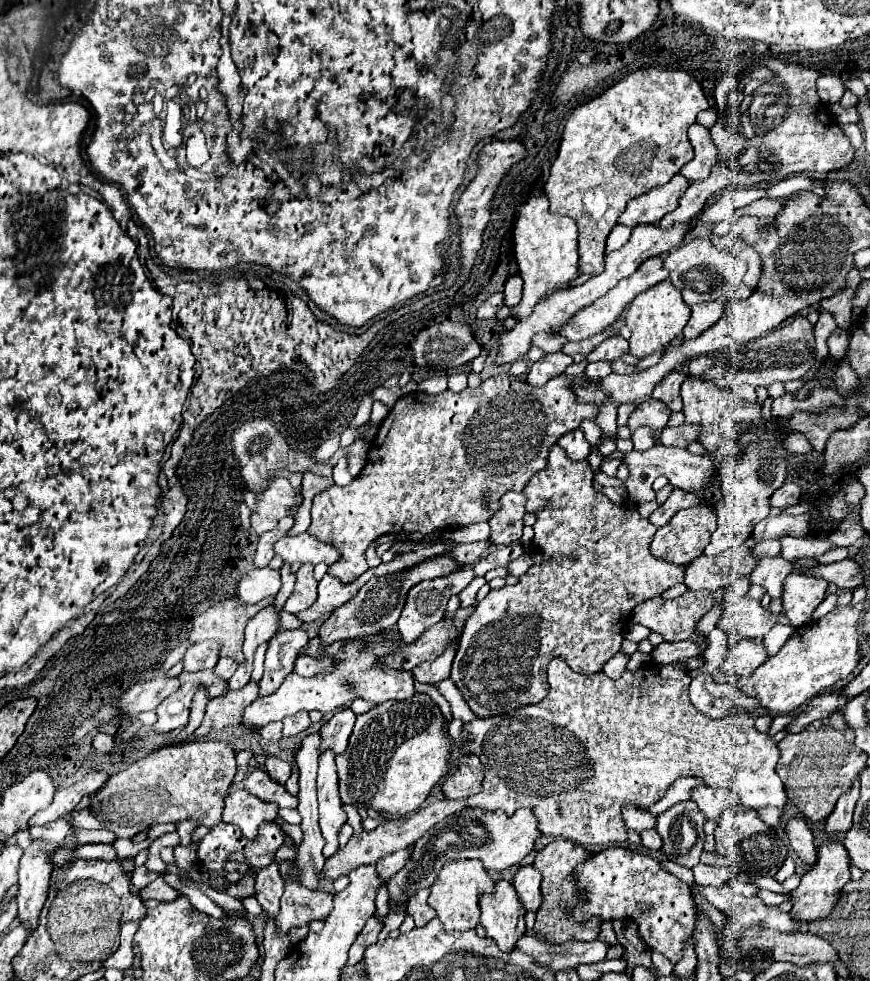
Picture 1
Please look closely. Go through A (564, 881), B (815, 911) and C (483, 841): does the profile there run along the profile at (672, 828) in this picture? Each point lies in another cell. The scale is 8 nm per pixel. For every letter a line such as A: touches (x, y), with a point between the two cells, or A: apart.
A: apart
B: apart
C: apart

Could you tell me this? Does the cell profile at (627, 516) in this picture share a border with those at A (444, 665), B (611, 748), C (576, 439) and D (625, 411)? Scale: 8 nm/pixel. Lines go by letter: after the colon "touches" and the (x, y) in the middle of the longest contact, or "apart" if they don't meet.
A: touches (452, 660)
B: touches (548, 685)
C: touches (567, 455)
D: apart

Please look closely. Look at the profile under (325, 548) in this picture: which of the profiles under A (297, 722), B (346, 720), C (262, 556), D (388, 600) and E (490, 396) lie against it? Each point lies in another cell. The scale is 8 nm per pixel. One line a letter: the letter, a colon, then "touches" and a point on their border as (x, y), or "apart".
A: apart
B: apart
C: touches (275, 543)
D: apart
E: touches (330, 543)

